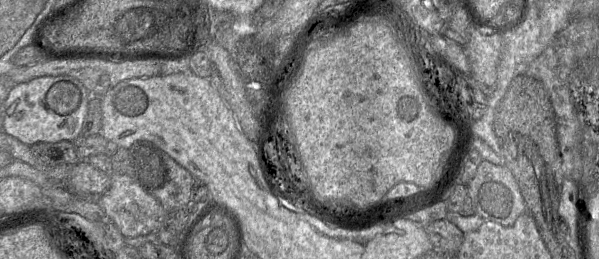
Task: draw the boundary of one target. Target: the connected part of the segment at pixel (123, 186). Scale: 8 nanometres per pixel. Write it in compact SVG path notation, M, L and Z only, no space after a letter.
M110 174L110 187L97 198L108 219L124 237L136 237L165 228L167 211L161 203L127 174Z

